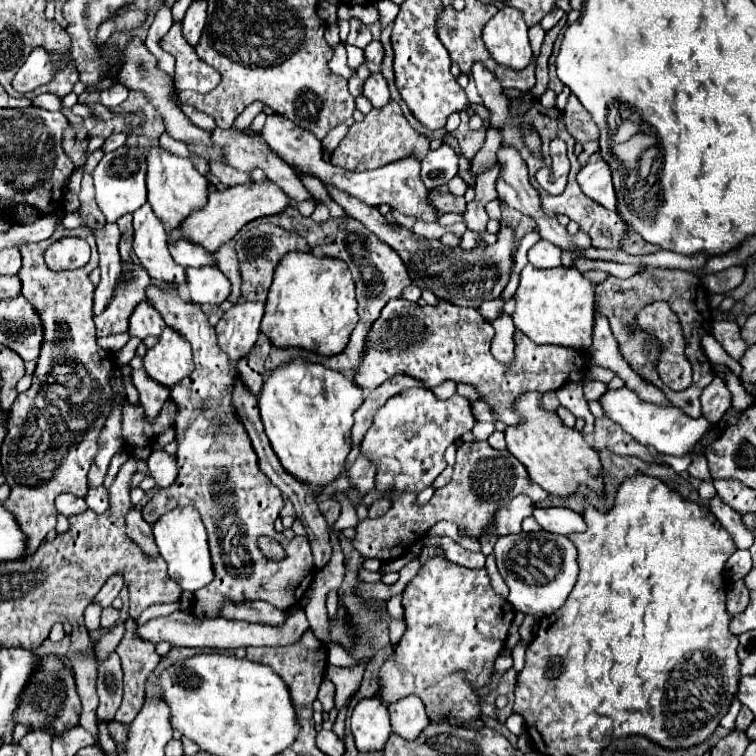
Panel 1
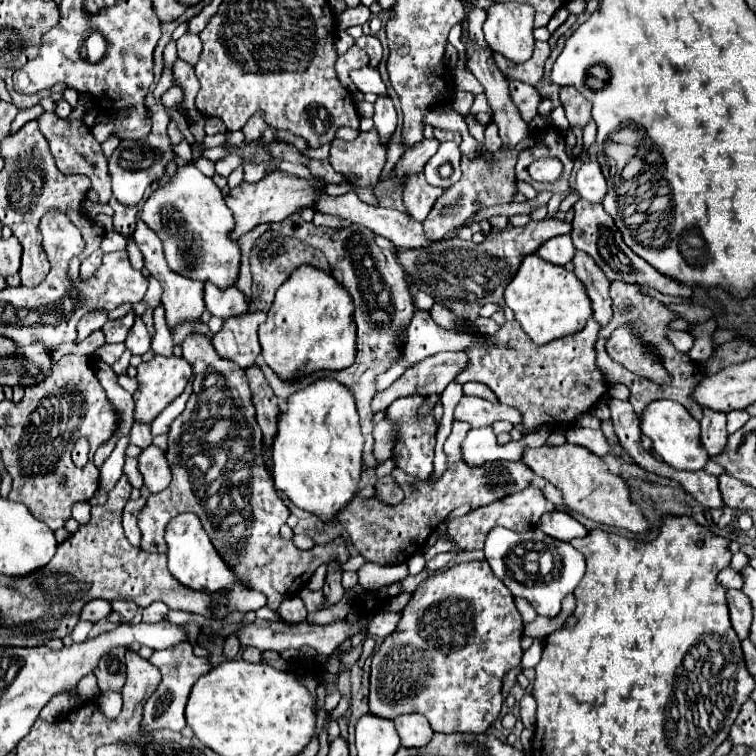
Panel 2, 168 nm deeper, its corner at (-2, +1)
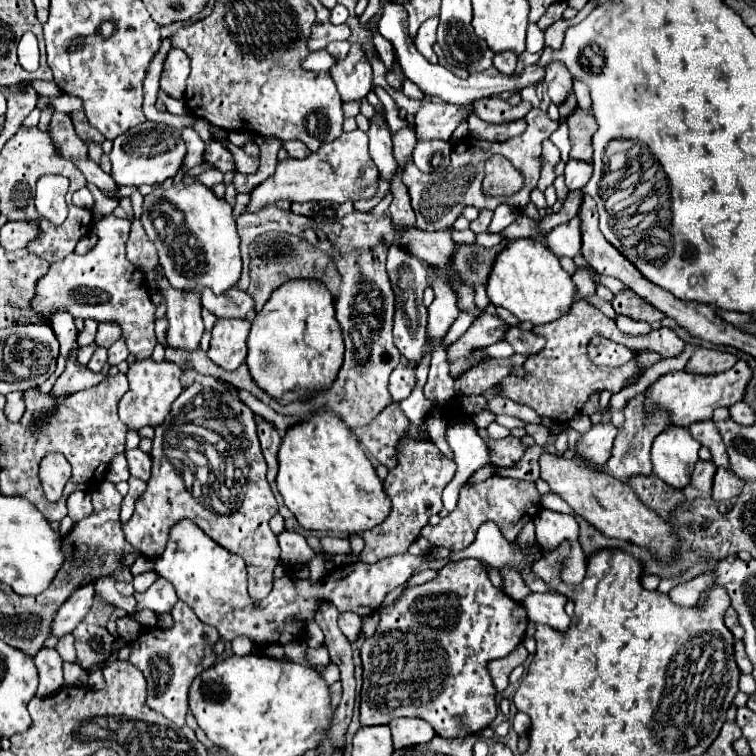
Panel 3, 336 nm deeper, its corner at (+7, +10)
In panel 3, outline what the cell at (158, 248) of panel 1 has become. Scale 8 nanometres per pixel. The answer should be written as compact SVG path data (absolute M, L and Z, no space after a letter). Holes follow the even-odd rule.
M158 264L154 268L156 286L160 294L166 300L166 340L172 348L186 348L194 350L200 344L200 338L204 334L204 324L200 318L200 294L198 292L178 292L176 288L170 288L170 282L166 282L162 266Z

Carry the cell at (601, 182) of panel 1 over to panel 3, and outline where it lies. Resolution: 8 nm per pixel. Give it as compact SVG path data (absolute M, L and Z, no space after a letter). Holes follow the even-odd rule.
M568 160L566 164L566 186L570 190L582 190L592 176L592 164L584 160Z

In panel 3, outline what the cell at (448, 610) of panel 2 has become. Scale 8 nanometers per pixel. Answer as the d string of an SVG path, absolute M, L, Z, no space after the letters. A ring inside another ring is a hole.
M466 558L466 560L458 560L458 562L446 562L440 570L438 570L438 576L426 584L420 584L420 586L414 586L410 590L404 590L396 602L392 602L392 606L386 606L384 610L380 610L380 624L376 628L376 634L368 640L364 640L362 644L362 664L364 664L364 684L362 684L362 708L360 708L360 722L362 726L374 726L374 724L388 724L390 720L394 718L400 718L400 716L412 716L412 718L422 718L426 720L434 732L438 736L444 736L444 738L464 738L468 734L476 734L480 732L482 728L486 728L494 716L496 716L496 688L492 684L492 678L488 674L488 662L490 660L496 660L496 658L504 658L508 656L522 640L524 640L524 632L526 632L526 626L528 626L528 618L526 618L526 610L522 608L520 602L512 600L510 596L506 596L500 588L492 586L490 578L488 578L488 568L480 562L480 560L474 560L474 558ZM412 634L418 636L420 640L418 642L412 642Z

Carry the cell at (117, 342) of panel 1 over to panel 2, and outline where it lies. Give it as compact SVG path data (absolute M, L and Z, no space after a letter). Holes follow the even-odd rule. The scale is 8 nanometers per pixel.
M95 331L91 333L83 343L64 343L60 345L59 349L51 352L51 358L53 360L59 360L67 354L80 354L80 355L93 355L101 345L105 345L105 339L103 339L103 333L101 331Z

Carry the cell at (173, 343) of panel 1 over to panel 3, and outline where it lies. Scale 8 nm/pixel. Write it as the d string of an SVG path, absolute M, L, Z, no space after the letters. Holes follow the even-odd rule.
M152 358L136 360L136 362L130 364L126 376L128 376L128 382L130 382L130 390L120 400L120 420L130 430L140 430L144 426L158 426L158 424L162 424L164 418L170 412L172 402L182 392L178 364L168 362L168 360L156 362Z

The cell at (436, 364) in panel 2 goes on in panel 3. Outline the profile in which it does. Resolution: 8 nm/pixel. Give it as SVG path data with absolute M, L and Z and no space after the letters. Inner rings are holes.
M482 312L480 318L476 318L476 322L468 328L468 332L462 338L458 338L452 346L448 346L446 350L448 364L474 352L480 346L488 346L502 340L504 332L506 332L506 324L498 316Z

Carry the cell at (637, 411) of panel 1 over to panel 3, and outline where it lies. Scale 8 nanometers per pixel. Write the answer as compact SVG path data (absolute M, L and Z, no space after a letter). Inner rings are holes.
M666 428L652 444L652 468L666 484L684 488L690 482L690 472L698 460L700 444L686 428Z

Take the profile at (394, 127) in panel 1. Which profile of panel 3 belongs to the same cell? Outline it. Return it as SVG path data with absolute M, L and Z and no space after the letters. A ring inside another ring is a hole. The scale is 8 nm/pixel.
M362 130L354 132L342 132L342 136L330 144L322 144L318 148L320 152L310 154L304 160L286 158L280 160L276 166L276 172L258 184L250 192L250 202L246 204L244 212L258 212L268 204L276 204L278 200L288 202L356 202L360 198L372 198L378 188L378 168L374 168L374 160L370 160L368 154L368 136Z

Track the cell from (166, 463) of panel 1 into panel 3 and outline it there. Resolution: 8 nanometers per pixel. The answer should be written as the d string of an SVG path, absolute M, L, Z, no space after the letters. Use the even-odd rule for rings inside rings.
M134 448L134 450L126 450L126 460L128 460L132 476L136 476L140 480L148 480L150 478L150 470L152 470L150 454L142 452L140 448Z

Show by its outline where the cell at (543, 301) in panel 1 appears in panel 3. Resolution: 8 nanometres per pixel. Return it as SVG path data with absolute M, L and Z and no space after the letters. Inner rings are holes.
M518 238L500 252L490 272L486 284L488 298L494 306L510 310L520 322L530 322L534 326L548 324L564 316L572 302L576 286L570 274L560 266L558 258L538 240Z

